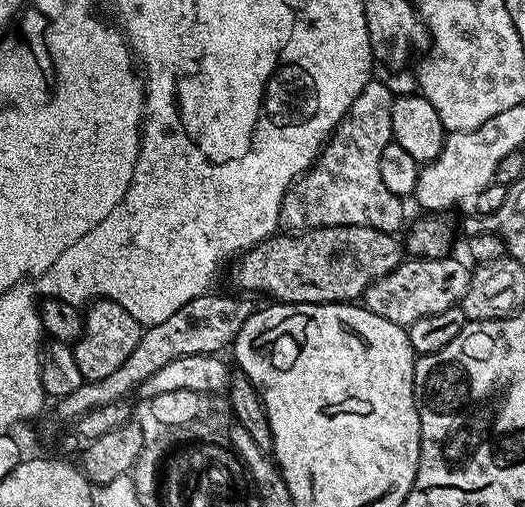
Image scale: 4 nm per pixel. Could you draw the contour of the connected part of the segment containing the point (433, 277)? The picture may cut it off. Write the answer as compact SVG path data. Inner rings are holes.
M452 257L403 259L394 272L387 273L368 286L362 299L363 305L375 315L405 328L422 316L448 311L452 306L459 305L471 282L469 266Z

